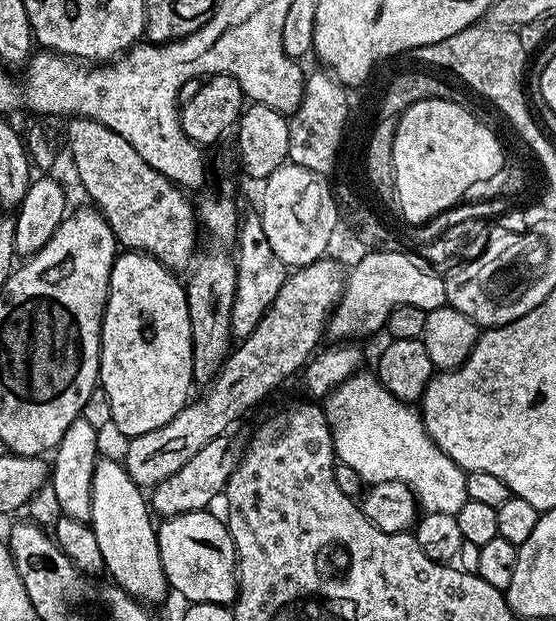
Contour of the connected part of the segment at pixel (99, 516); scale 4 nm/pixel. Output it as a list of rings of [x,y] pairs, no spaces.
[[[101,457],[94,468],[92,480],[92,517],[90,525],[102,548],[104,570],[115,585],[121,586],[131,598],[141,604],[160,602],[170,587],[162,568],[162,556],[156,539],[157,523],[150,513],[145,491],[126,472],[123,461]]]

